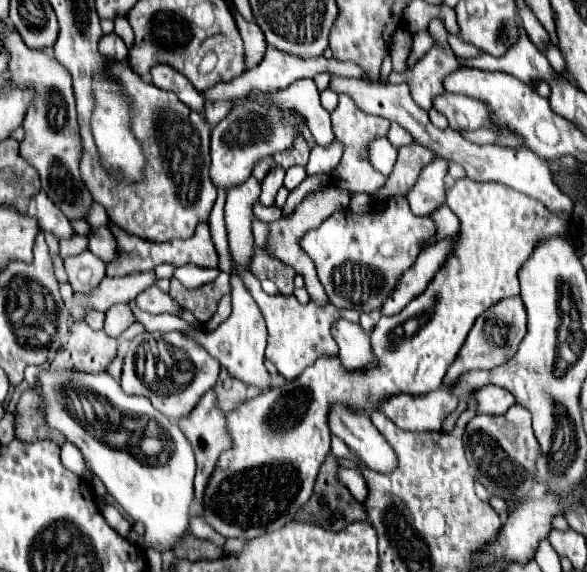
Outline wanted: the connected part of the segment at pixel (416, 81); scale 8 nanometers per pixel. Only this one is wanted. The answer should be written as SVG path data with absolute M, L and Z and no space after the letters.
M433 18L429 22L427 30L433 36L435 44L423 56L423 60L419 60L413 70L391 72L387 78L379 78L381 84L409 82L409 86L413 90L413 100L425 112L429 112L433 108L433 100L439 94L445 92L445 90L441 90L441 78L445 78L445 74L449 74L449 72L459 68L459 62L457 62L455 54L451 52L449 44L447 44L447 30L445 30L443 20L441 18Z

